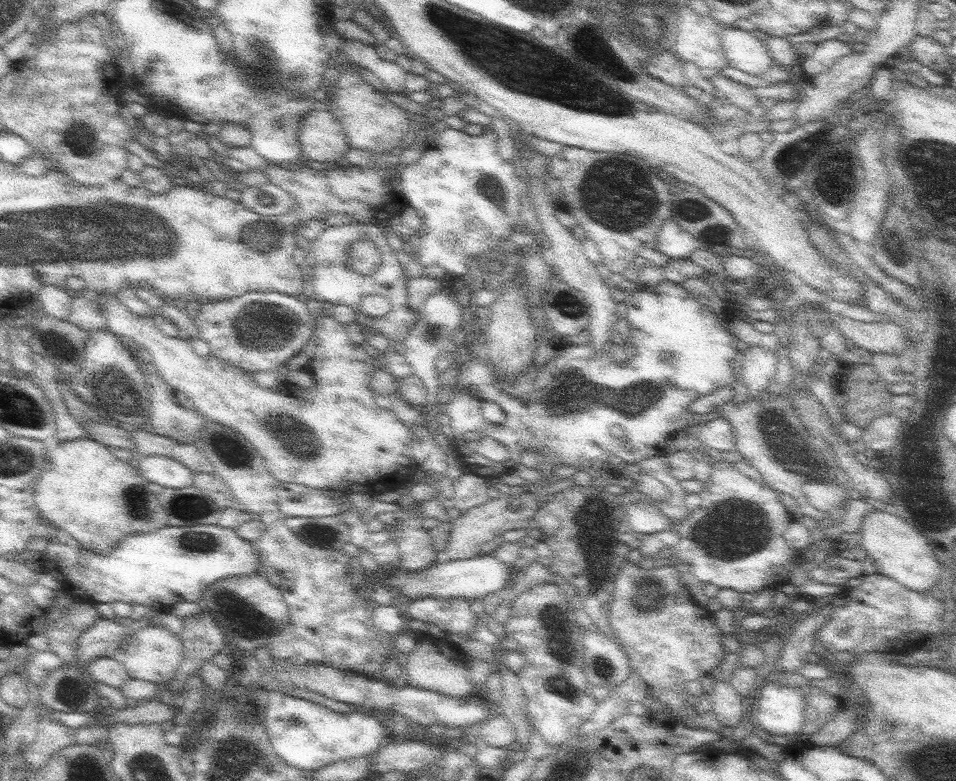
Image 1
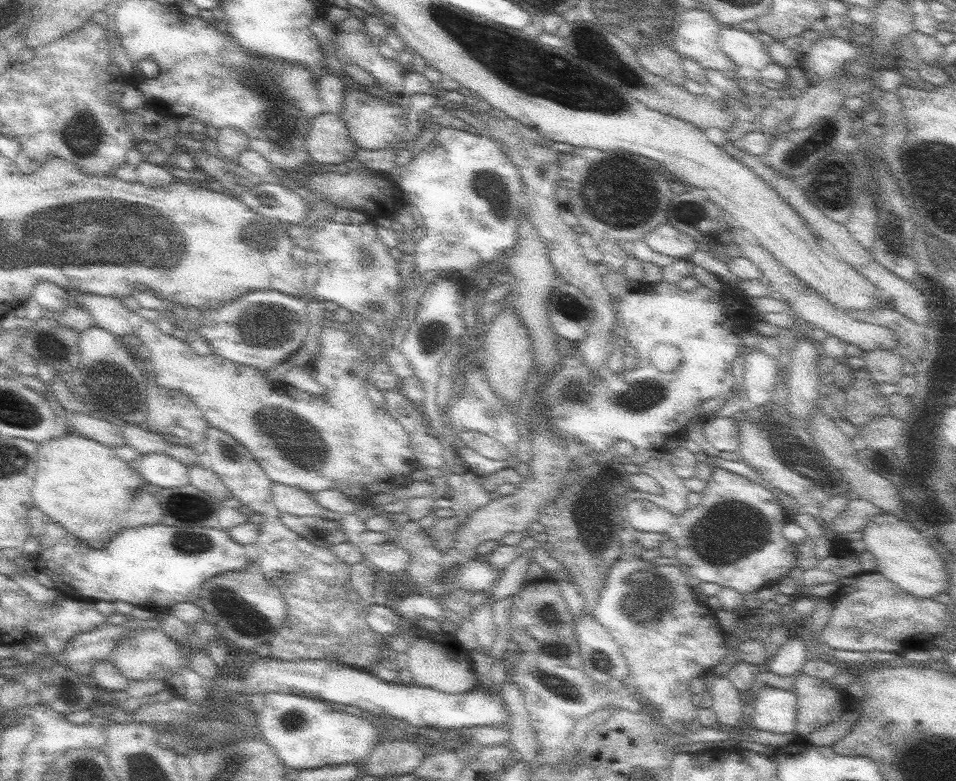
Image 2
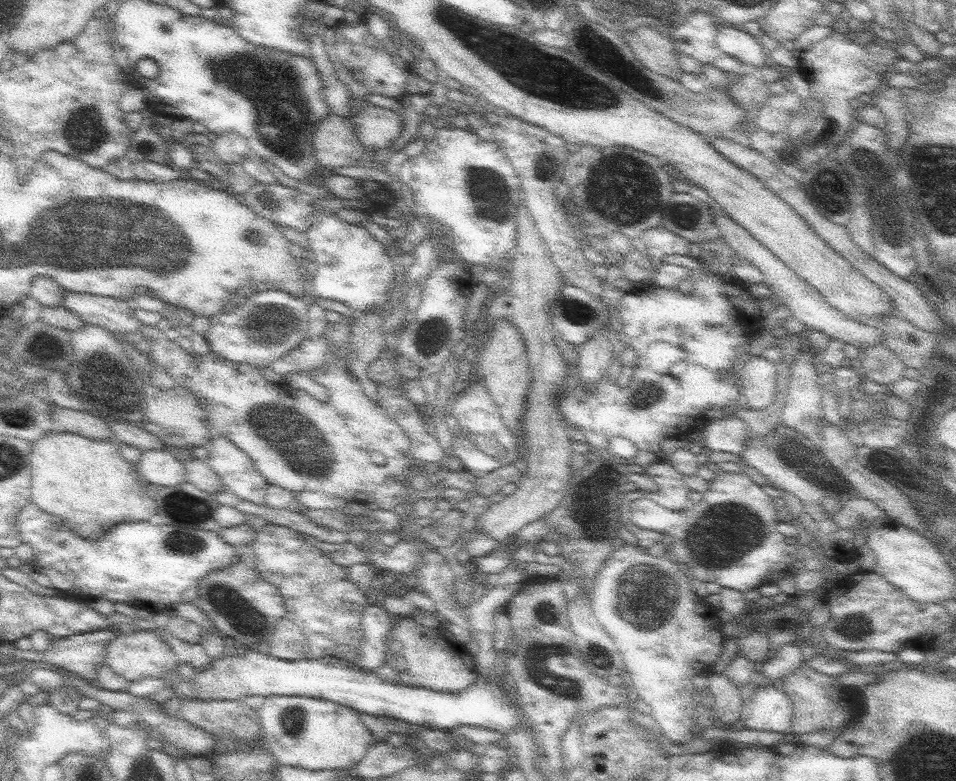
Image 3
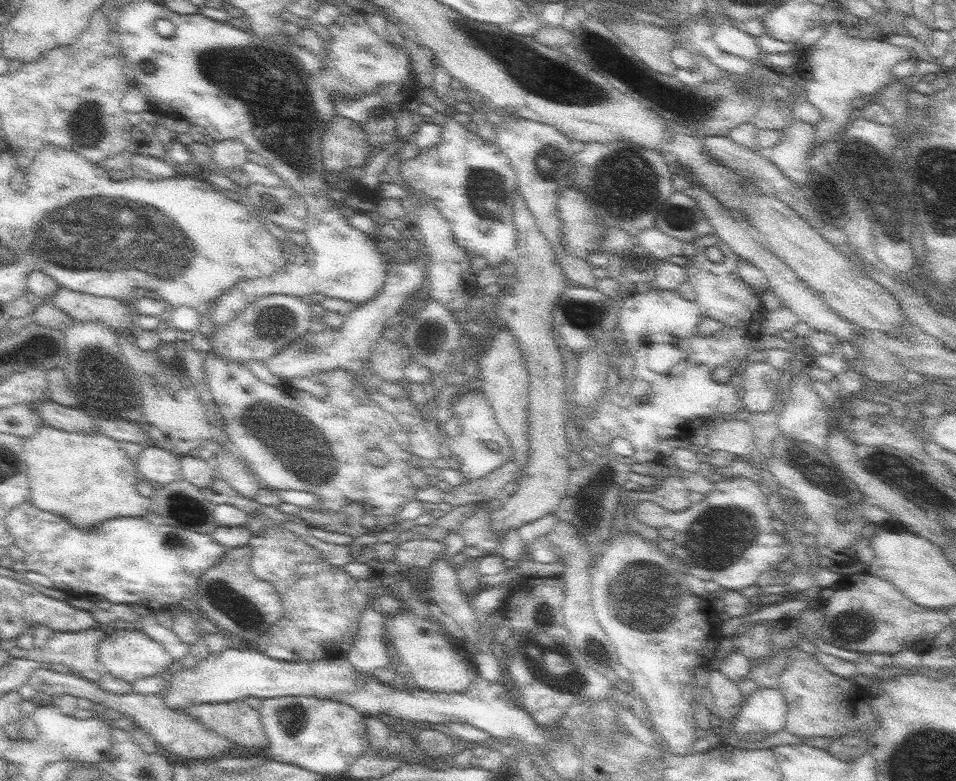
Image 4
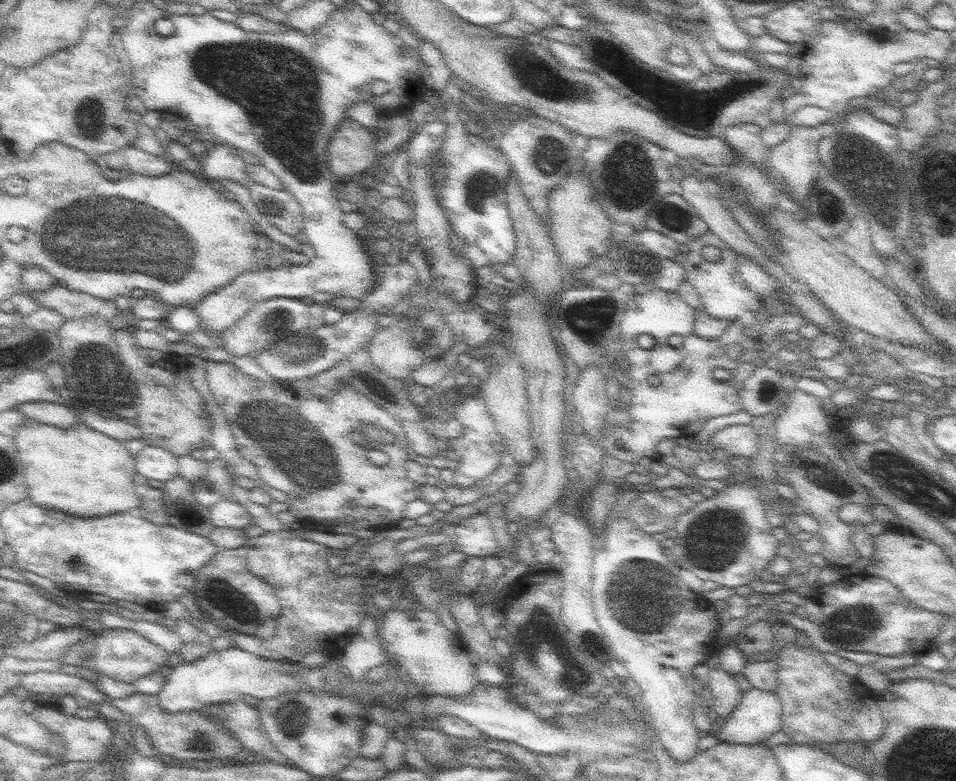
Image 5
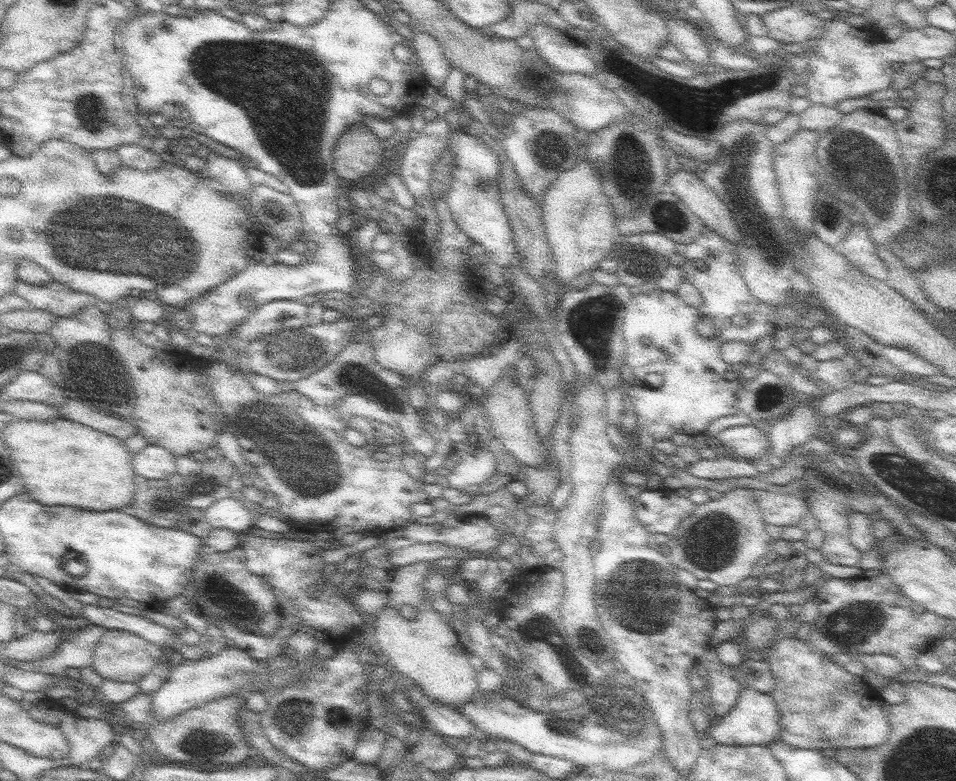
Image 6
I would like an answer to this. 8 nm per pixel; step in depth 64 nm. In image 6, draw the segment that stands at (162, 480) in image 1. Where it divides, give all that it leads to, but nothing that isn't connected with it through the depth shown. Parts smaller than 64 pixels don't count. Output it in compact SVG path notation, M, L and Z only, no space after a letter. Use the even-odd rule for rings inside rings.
M149 444L133 456L133 468L137 476L143 476L151 484L153 480L167 480L177 474L177 458L163 446Z

